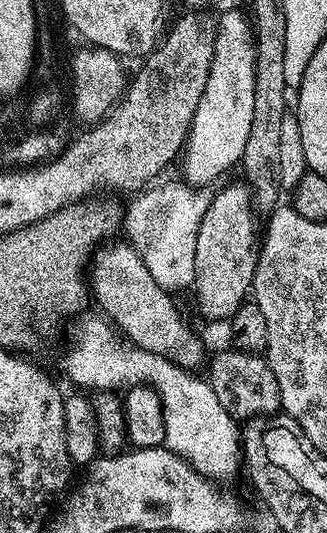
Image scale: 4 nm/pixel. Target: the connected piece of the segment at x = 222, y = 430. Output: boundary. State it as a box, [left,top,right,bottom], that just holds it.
[63,317,240,480]

